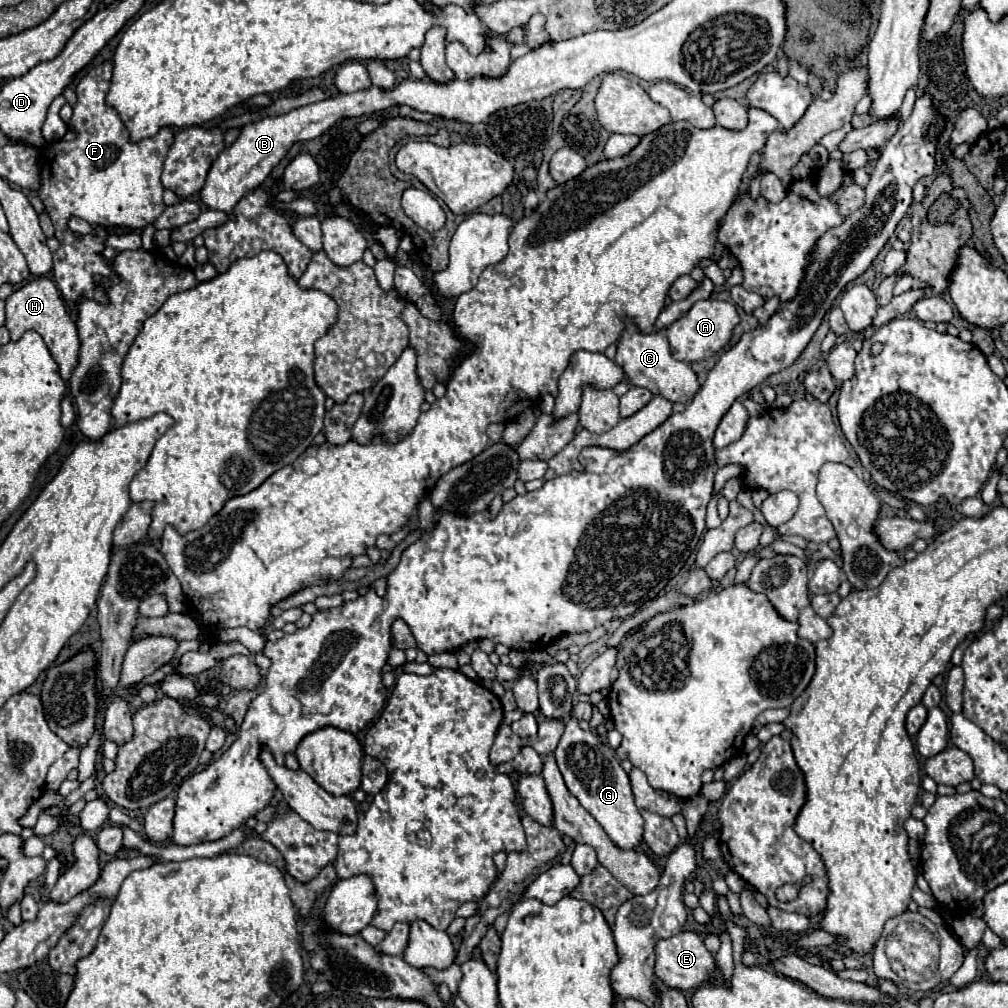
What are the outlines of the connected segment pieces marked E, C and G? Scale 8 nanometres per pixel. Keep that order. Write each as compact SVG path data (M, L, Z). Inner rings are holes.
M679 932L677 936L659 940L655 946L655 952L657 952L655 976L669 988L677 988L677 990L697 988L699 984L703 984L709 978L709 974L715 972L713 954L705 948L705 944L701 942L701 938L695 932Z
M625 318L623 324L625 324L625 328L623 328L623 334L621 334L619 344L617 344L615 364L623 368L629 384L647 388L651 394L661 394L673 402L691 400L695 396L695 392L699 390L697 374L689 368L689 364L679 362L671 356L671 348L669 348L665 334L659 330L655 330L651 334L643 334L637 328L637 324L629 318Z
M571 716L555 750L555 760L569 792L601 824L609 838L619 848L635 848L643 840L643 818L633 802L629 774L621 768L617 752L605 746L591 730L581 730L577 718Z

